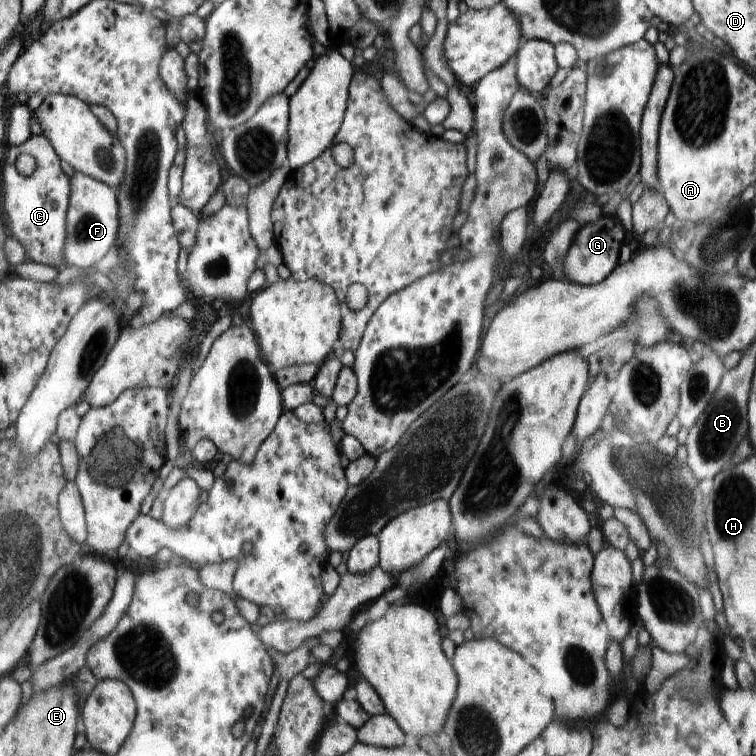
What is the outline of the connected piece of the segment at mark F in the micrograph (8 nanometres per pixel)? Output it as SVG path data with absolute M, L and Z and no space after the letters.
M77 172L73 180L73 206L70 207L69 231L66 240L66 262L73 267L98 266L116 246L122 232L122 208L118 191L107 182Z

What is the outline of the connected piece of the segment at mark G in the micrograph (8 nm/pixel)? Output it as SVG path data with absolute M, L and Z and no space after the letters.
M602 214L594 223L580 226L575 241L564 257L561 270L565 279L579 285L595 285L602 282L616 268L616 260L618 260L618 252L620 252L622 242L624 242L624 228L622 228L617 216Z

